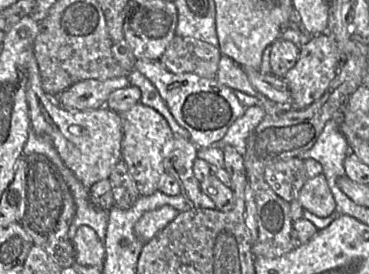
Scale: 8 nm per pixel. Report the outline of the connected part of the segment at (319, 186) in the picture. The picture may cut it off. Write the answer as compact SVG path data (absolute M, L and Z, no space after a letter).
M323 173L308 178L303 185L298 201L303 209L319 217L327 217L334 212L336 202Z

